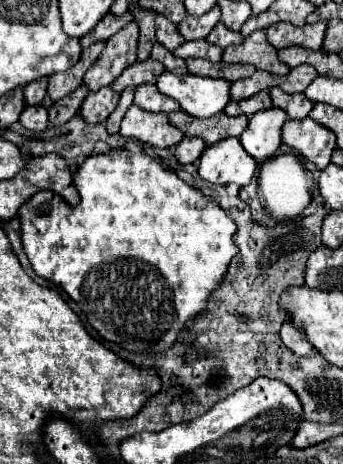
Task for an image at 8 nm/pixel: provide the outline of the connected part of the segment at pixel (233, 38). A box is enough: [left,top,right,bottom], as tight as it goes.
[207,21,245,47]

